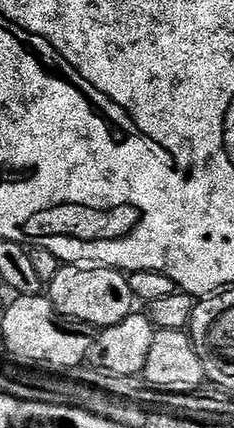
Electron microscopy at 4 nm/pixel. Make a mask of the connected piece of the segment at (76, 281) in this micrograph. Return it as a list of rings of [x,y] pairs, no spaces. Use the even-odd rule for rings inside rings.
[[[63,265],[56,273],[56,277],[52,277],[52,281],[48,284],[48,298],[52,301],[54,308],[62,314],[63,319],[75,319],[86,323],[91,329],[116,325],[132,314],[136,307],[129,278],[117,267],[101,265]]]

